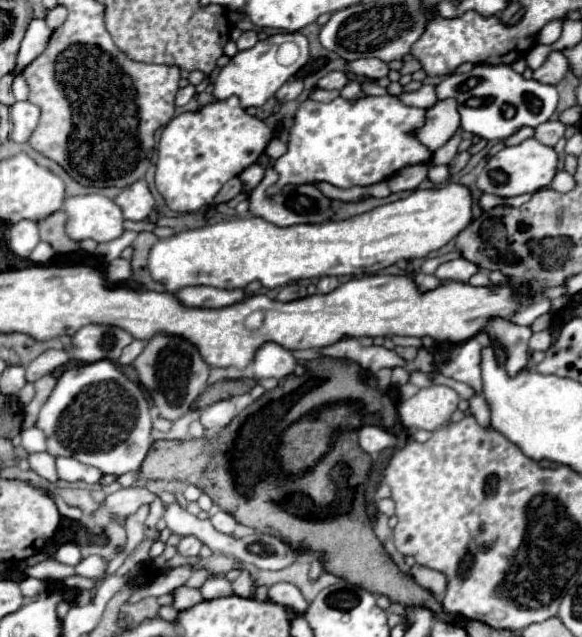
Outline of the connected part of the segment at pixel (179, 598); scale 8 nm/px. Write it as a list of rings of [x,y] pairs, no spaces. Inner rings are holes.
[[[186,585],[176,587],[174,591],[170,591],[170,595],[174,597],[172,607],[176,607],[178,611],[180,611],[180,609],[188,609],[188,607],[196,605],[196,601],[202,601],[200,589],[192,589],[192,587],[186,587]]]

